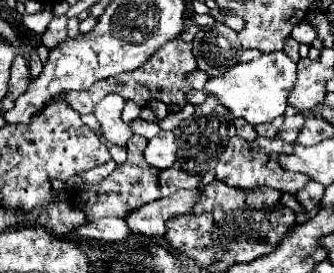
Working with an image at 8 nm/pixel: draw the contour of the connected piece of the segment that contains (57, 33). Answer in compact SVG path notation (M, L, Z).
M58 17L58 19L52 19L48 29L44 31L42 35L42 41L44 41L44 47L48 49L54 49L56 45L60 45L62 41L68 39L68 33L66 33L66 17Z

